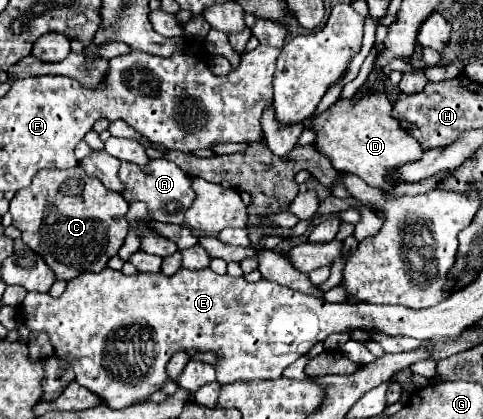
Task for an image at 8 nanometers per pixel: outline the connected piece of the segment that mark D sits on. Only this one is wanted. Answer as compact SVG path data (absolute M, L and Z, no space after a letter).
M368 90L362 98L344 98L332 104L318 116L310 118L310 130L316 132L314 146L320 154L328 156L332 166L342 174L360 176L370 186L392 190L394 184L386 184L382 176L398 164L414 162L422 156L420 144L402 132L398 120L392 118L392 104L382 90Z

